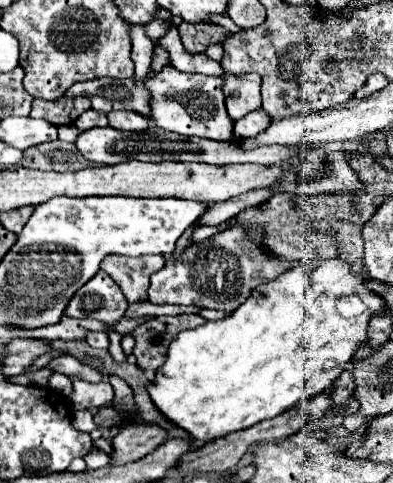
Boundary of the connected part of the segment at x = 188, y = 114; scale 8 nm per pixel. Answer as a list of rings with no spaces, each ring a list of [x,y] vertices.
[[[165,65],[161,71],[151,73],[145,81],[149,91],[149,105],[151,105],[151,123],[165,129],[175,131],[181,135],[197,135],[215,141],[227,141],[233,137],[233,121],[225,109],[225,95],[223,95],[223,75],[207,77],[195,73],[181,73],[171,65]]]

